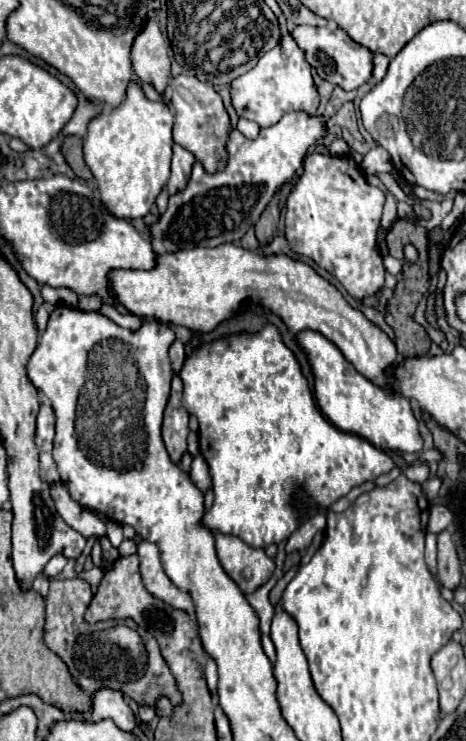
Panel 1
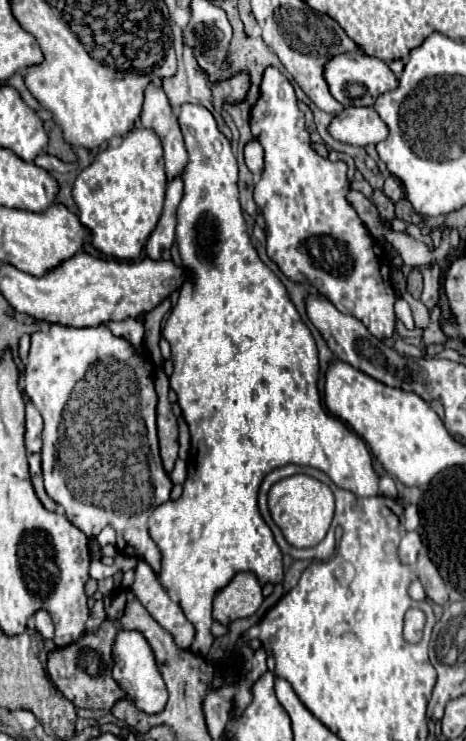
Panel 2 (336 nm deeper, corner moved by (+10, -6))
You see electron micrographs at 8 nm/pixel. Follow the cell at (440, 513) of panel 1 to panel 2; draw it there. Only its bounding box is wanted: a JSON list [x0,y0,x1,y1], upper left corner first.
[398,531,422,565]

